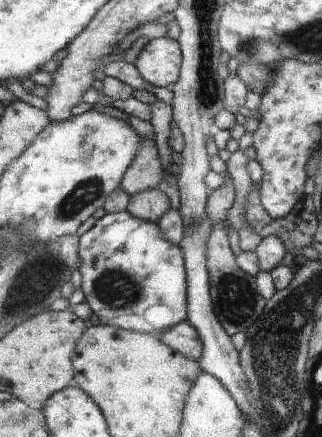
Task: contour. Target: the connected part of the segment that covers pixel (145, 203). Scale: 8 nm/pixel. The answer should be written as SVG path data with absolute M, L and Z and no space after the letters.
M159 188L131 196L127 211L142 220L158 224L159 220L171 209L171 200Z

